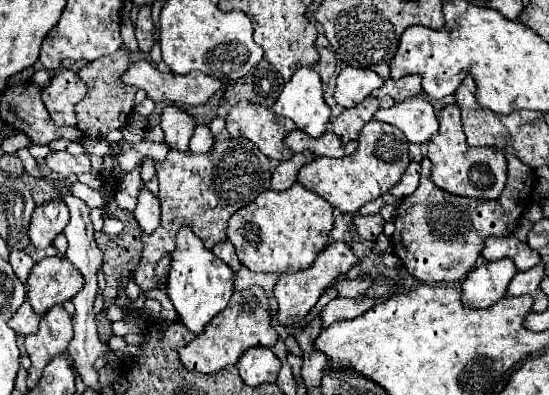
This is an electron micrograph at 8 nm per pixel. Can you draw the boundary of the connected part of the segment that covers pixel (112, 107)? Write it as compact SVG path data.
M120 49L108 57L96 59L90 65L86 65L84 69L78 71L80 79L88 85L88 93L86 97L76 105L76 117L78 117L78 129L94 139L104 137L108 131L114 129L122 129L128 123L128 117L134 111L134 95L138 89L132 89L128 85L122 83L122 73L128 69L130 65L130 53L126 49Z

